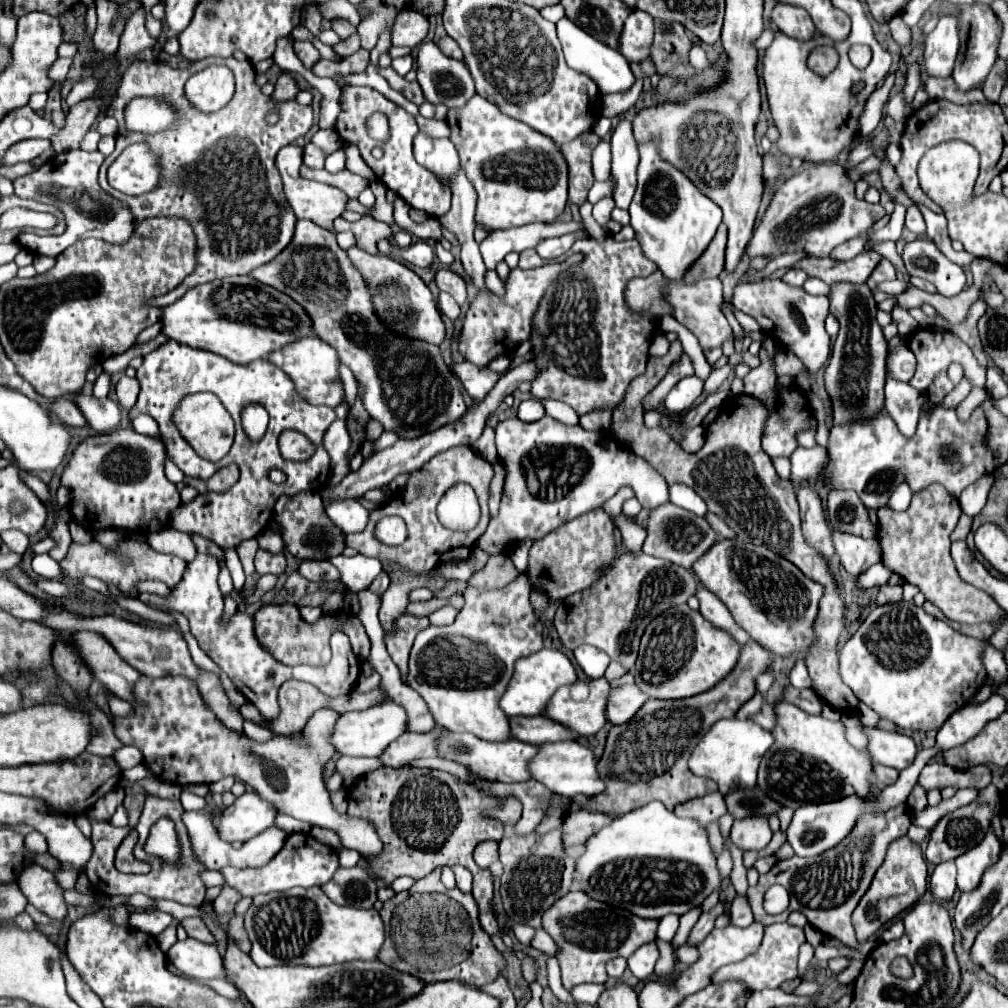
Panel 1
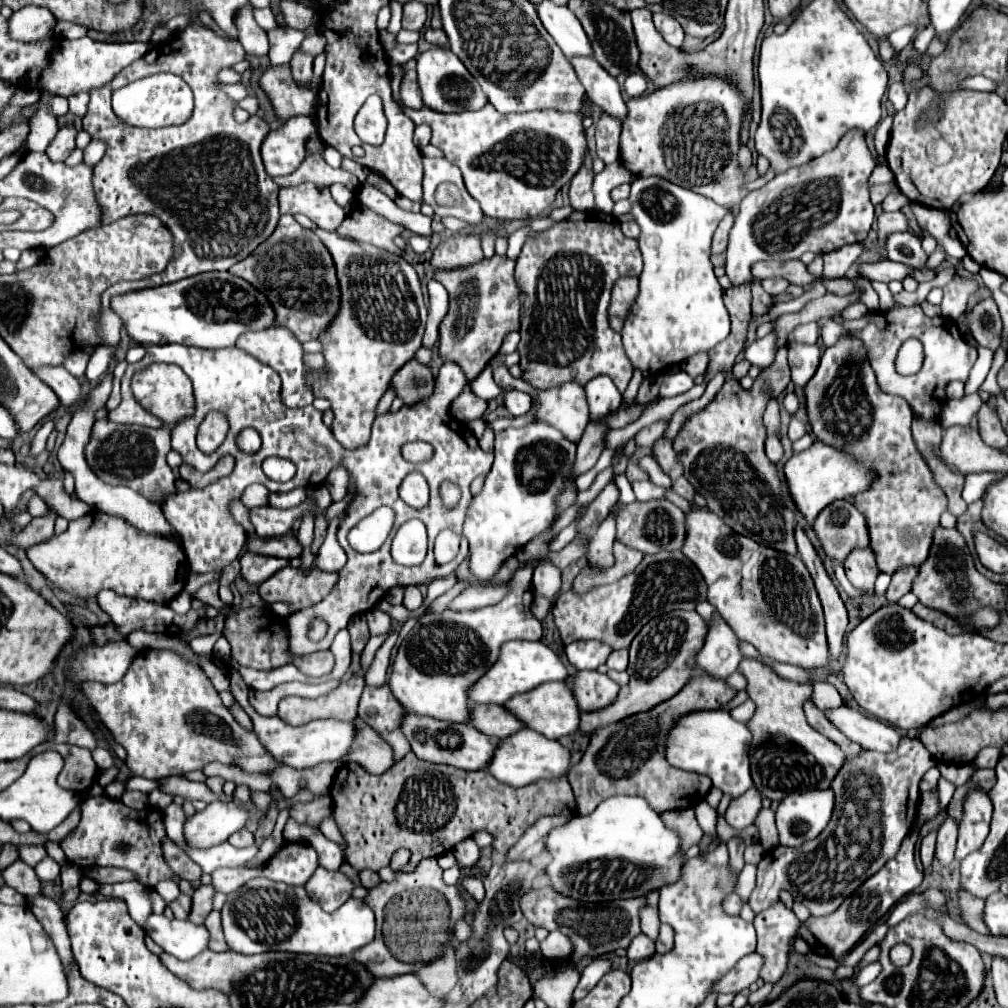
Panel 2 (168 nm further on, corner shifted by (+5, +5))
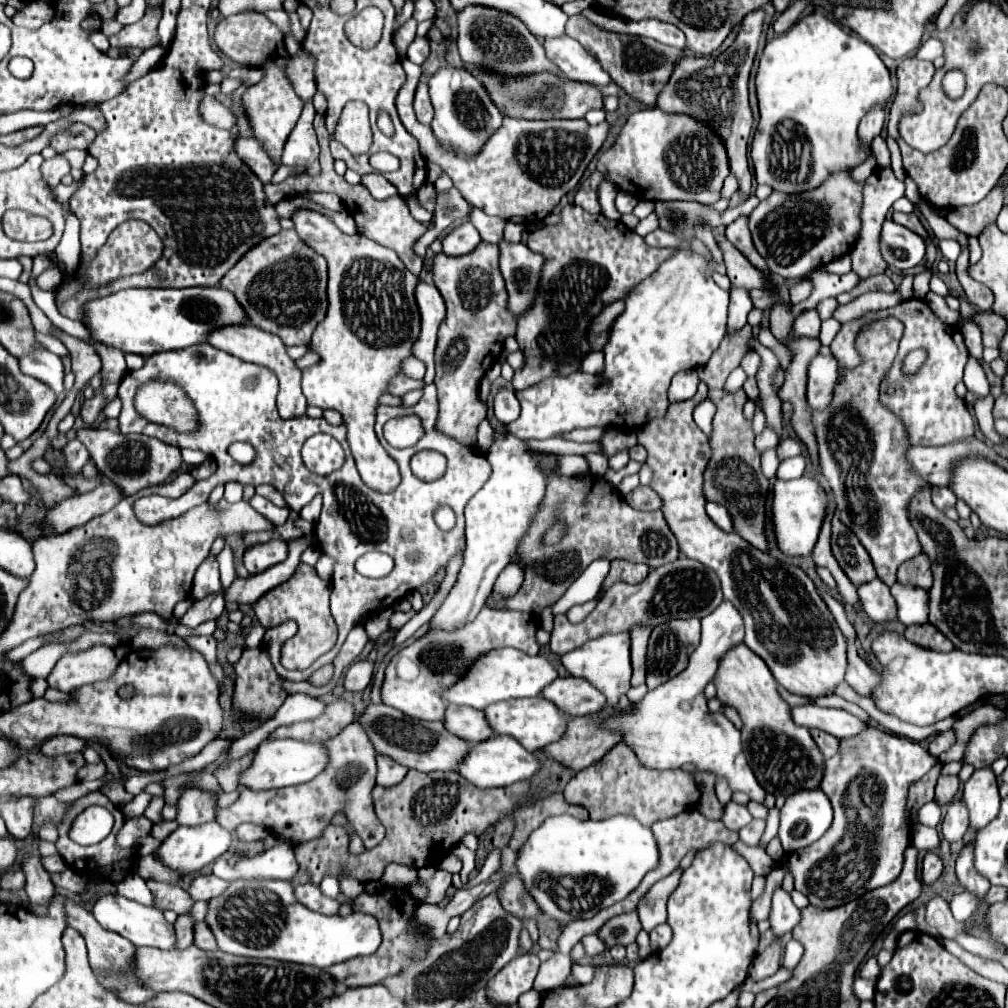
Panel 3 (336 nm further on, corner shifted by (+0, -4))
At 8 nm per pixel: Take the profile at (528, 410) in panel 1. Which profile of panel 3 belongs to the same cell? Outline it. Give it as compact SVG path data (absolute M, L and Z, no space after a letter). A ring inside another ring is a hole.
M511 388L497 392L497 396L493 400L493 412L499 422L503 422L503 424L513 422L519 416L519 410L521 410L519 400L515 398L515 392Z

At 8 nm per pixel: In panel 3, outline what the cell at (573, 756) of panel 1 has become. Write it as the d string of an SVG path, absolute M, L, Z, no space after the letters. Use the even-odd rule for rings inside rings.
M491 736L489 740L471 746L467 760L463 760L463 768L457 768L457 772L477 788L499 788L531 778L537 772L537 758L511 736Z

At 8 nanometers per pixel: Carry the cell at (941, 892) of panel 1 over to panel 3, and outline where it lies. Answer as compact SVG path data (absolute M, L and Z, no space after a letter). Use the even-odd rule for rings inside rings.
M961 798L953 800L949 806L947 806L947 814L943 818L943 838L947 842L959 842L963 840L965 832L969 828L969 816L967 816L967 806L963 804Z

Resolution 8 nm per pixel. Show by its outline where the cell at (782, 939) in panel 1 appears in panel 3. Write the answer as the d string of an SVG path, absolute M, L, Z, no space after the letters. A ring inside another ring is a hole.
M777 888L773 892L773 908L771 908L771 930L775 936L785 936L789 934L795 924L799 924L801 920L801 912L799 908L793 904L789 892L785 892L783 888Z

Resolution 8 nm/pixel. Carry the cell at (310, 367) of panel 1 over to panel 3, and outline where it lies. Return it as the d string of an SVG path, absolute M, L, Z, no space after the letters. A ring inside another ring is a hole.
M239 324L239 328L219 328L219 332L211 332L209 344L215 348L221 348L223 352L229 352L245 362L255 362L255 364L267 366L269 370L273 370L277 374L277 378L279 378L277 408L279 408L281 418L295 418L295 416L305 414L307 402L301 392L301 370L295 366L295 362L285 352L285 344L281 342L279 336L275 336L271 332L263 332L261 328L255 328L251 324Z

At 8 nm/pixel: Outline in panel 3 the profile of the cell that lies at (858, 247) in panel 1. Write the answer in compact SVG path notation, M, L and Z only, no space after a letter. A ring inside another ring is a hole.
M797 280L789 288L789 296L791 296L791 302L793 304L803 302L805 298L809 298L809 294L811 294L811 284L807 280Z

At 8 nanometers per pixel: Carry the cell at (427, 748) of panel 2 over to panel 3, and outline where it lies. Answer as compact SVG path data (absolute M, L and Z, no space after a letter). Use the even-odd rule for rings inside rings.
M369 704L357 720L363 724L363 730L367 732L375 752L381 756L391 756L391 760L403 764L405 768L413 768L419 772L455 770L469 752L469 744L447 732L443 728L443 722L415 720L385 704Z

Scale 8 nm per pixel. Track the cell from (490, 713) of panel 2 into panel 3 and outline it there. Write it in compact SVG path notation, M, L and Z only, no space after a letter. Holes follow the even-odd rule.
M449 704L445 718L443 718L443 724L455 736L459 736L471 744L477 744L477 742L493 736L493 730L489 728L485 714L481 710L475 710L475 708L463 708L463 706Z

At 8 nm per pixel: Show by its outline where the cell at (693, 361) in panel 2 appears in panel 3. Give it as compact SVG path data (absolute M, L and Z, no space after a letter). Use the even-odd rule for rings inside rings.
M701 382L697 394L693 398L671 404L665 418L651 420L639 428L637 442L641 446L645 446L645 450L647 450L645 462L653 470L649 488L653 488L663 502L661 512L679 542L679 552L717 572L725 598L731 600L739 608L739 612L745 620L745 640L743 642L765 660L765 664L773 672L775 680L789 692L807 696L807 698L833 694L833 690L843 682L845 672L847 672L847 638L843 636L843 632L839 632L839 626L835 624L835 618L831 616L827 604L819 596L813 580L801 568L789 566L785 562L771 558L769 554L747 544L741 536L725 534L721 528L717 528L713 524L713 520L705 512L707 500L703 494L703 472L709 464L711 448L707 442L707 436L693 422L693 410L705 398L707 398L707 386Z

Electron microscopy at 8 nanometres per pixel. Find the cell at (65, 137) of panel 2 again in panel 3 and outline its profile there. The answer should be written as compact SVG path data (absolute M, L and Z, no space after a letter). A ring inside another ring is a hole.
M57 154L55 158L51 158L51 160L45 160L43 164L41 164L41 176L43 176L43 180L47 182L47 186L49 188L53 188L53 186L57 186L59 182L61 182L61 178L65 176L65 174L69 174L69 162L61 156L61 154Z

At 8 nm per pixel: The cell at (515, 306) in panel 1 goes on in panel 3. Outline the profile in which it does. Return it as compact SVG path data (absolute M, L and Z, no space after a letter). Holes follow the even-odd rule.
M481 240L479 248L467 256L437 254L433 260L433 282L447 306L435 348L435 386L439 396L437 428L445 436L471 448L477 444L477 426L487 416L487 406L479 400L479 382L501 356L503 340L515 334L517 324L505 308L507 290L499 272L497 244ZM453 346L459 346L457 354L449 356L449 348Z

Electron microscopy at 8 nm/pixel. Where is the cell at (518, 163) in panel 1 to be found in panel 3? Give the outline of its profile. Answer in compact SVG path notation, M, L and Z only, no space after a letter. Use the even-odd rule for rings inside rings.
M403 60L407 82L397 96L397 112L411 136L417 138L419 148L427 162L439 164L445 174L459 188L461 196L481 208L489 216L497 216L511 222L533 224L541 222L553 212L559 200L577 186L587 164L593 160L597 150L603 146L611 124L603 120L597 126L589 126L587 120L521 120L503 118L503 126L485 142L481 152L473 158L461 158L455 152L445 150L437 144L433 130L423 126L415 118L413 96L421 78L421 66Z

